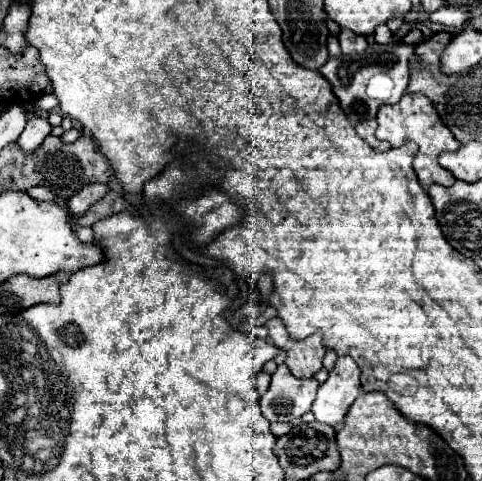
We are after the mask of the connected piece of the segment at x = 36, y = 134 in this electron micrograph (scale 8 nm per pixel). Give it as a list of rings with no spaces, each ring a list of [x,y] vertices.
[[[33,114],[33,116],[29,116],[27,126],[25,126],[25,130],[21,132],[17,144],[21,146],[21,150],[33,152],[33,150],[39,148],[39,146],[43,144],[43,140],[51,134],[51,128],[53,128],[53,126],[49,124],[49,120],[47,120],[45,116]]]

